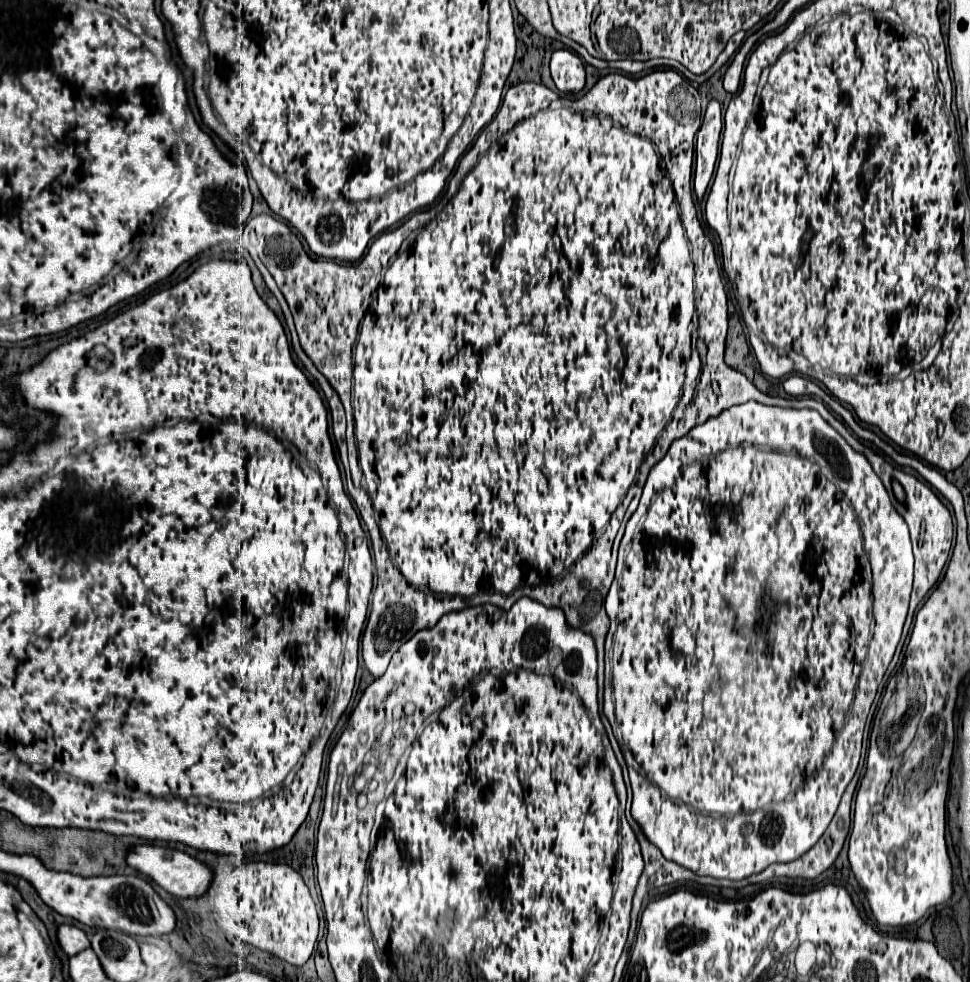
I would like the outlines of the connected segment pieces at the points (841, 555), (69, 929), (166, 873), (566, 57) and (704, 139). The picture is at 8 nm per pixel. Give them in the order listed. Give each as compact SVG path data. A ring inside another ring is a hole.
M756 401L730 407L720 417L708 419L708 423L694 427L684 439L678 439L666 457L652 467L638 508L626 524L615 577L604 600L610 631L605 641L603 713L625 755L633 792L632 817L668 861L696 875L744 879L764 871L772 863L794 861L816 845L856 773L866 715L902 635L912 591L912 571L914 557L906 521L892 507L868 459L856 453L818 411L768 407ZM752 571L760 571L760 583ZM623 735L630 750L624 747Z
M62 925L58 929L58 941L60 941L62 949L66 951L66 955L70 955L70 957L90 947L88 935L76 925Z
M156 845L134 847L132 855L128 855L128 865L138 869L140 873L148 875L150 879L154 879L170 895L176 895L182 899L184 897L202 897L210 889L212 877L214 877L214 871L206 863L190 857L188 853L182 853L182 851L176 851L170 847L156 847Z
M560 49L560 51L556 51L552 55L550 71L552 71L552 79L554 79L556 87L566 95L580 93L584 89L584 85L586 85L584 63L570 49Z
M716 99L710 101L702 127L696 135L696 169L694 169L694 189L696 197L702 199L704 191L710 183L714 163L718 157L718 141L722 131L722 115L720 115L720 103Z

